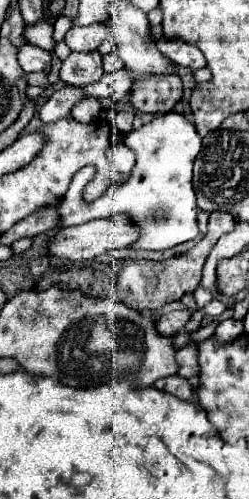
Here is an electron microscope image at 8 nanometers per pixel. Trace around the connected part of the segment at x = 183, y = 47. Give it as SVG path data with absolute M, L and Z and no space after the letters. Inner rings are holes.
M160 39L160 41L158 41L158 49L160 49L162 55L170 57L170 61L178 63L180 67L188 67L188 69L192 69L192 71L206 67L206 59L204 59L204 55L200 53L200 49L194 47L194 45L190 45L190 43Z

